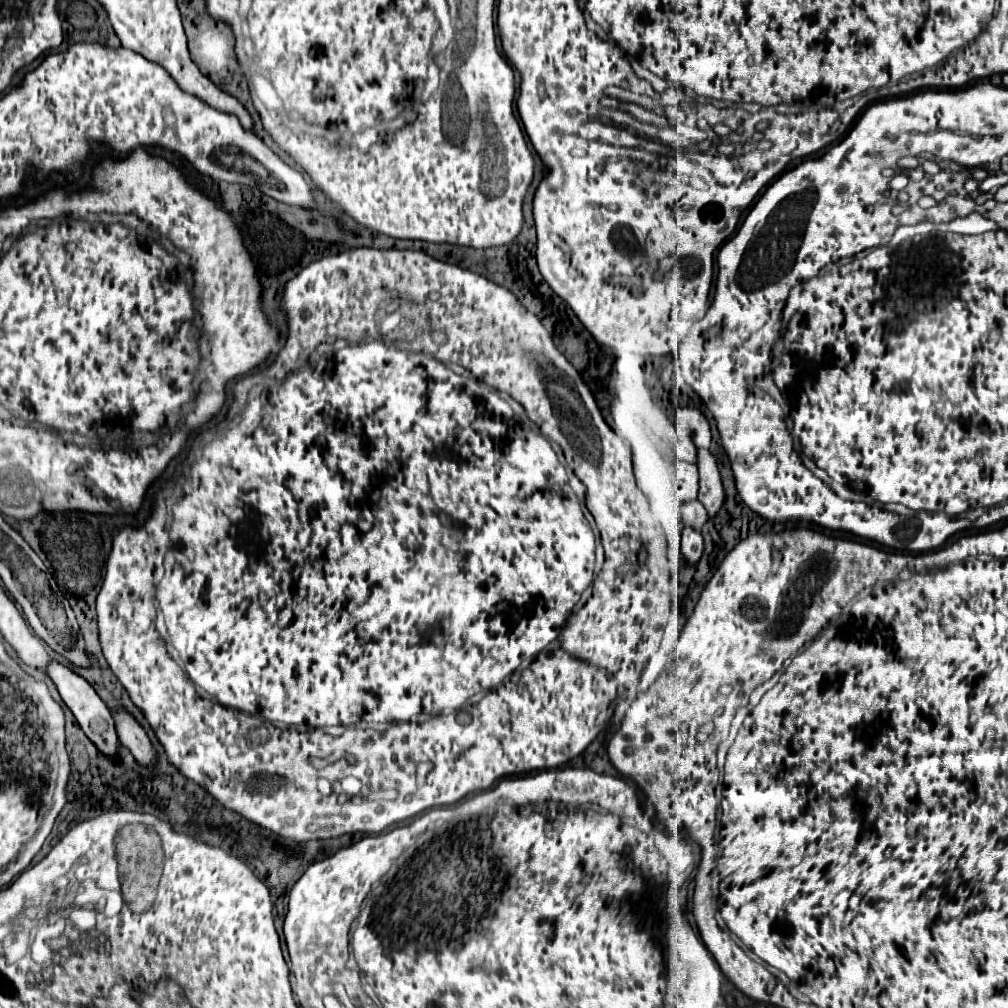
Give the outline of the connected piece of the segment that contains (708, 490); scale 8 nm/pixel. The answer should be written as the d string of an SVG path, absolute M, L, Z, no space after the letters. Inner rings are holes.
M699 449L699 501L707 509L709 517L715 517L723 507L725 493L715 457L707 449Z

